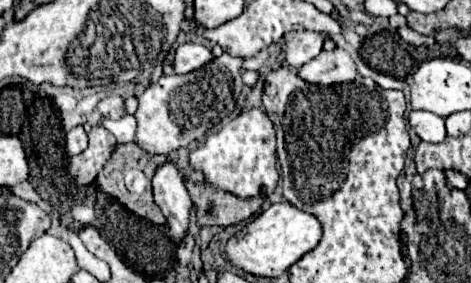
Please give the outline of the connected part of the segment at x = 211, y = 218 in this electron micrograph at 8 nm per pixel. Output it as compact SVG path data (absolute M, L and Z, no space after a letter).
M186 182L186 186L196 204L196 214L198 214L200 226L206 226L206 224L232 226L232 224L244 222L250 216L254 216L264 202L264 198L242 200L242 198L236 198L234 194L224 194L222 190L218 192L216 188L212 188L208 184Z

